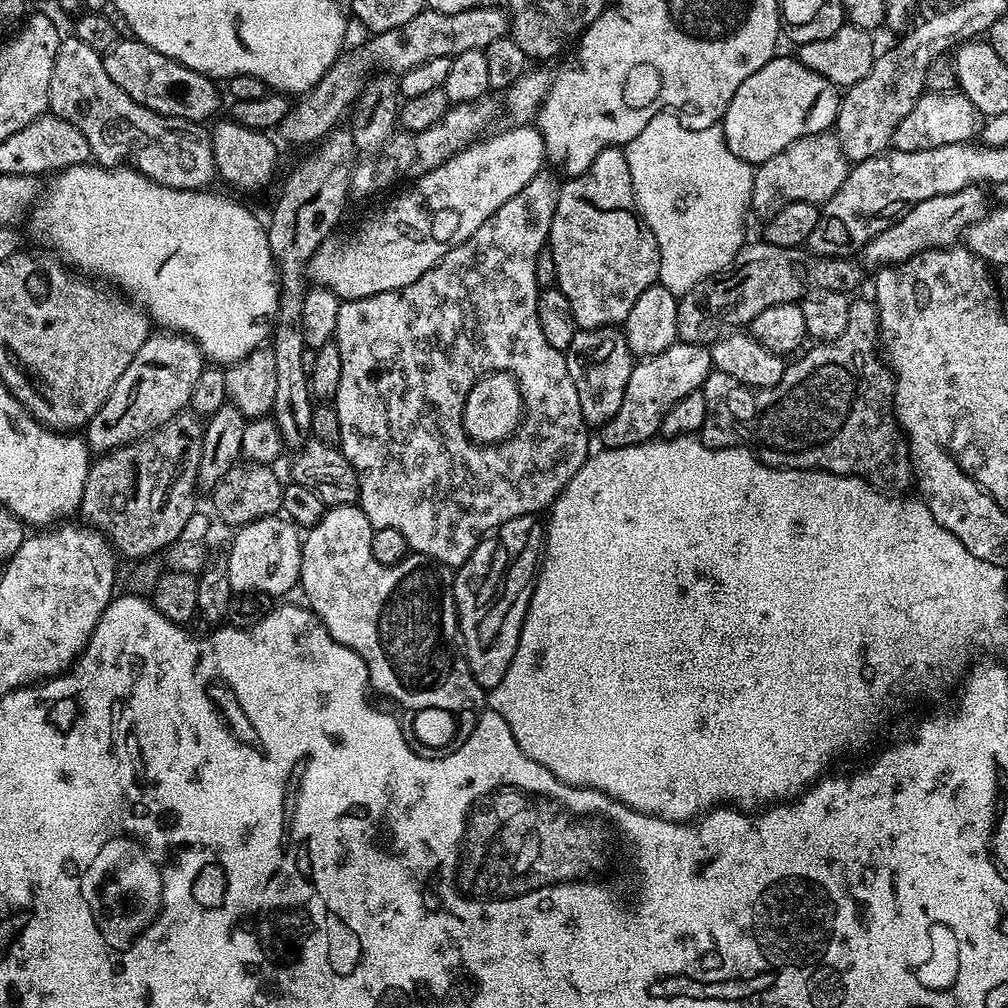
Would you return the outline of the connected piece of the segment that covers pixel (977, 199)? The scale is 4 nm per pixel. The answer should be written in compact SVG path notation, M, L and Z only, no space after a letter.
M969 186L954 194L942 194L934 198L926 198L926 202L918 202L911 210L895 220L890 227L882 230L862 249L863 263L872 270L887 266L893 262L908 260L919 252L929 248L947 248L955 245L956 240L965 235L968 227L978 222L989 211L990 203L984 197L985 189L980 186Z

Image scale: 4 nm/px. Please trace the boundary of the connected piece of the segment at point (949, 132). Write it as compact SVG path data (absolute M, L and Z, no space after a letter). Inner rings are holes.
M959 90L950 92L925 91L916 105L900 122L892 134L891 147L897 152L930 150L934 146L967 144L981 131L982 113Z

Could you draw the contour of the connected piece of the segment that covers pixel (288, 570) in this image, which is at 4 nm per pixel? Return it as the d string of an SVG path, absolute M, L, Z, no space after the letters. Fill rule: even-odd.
M283 515L262 516L235 529L236 537L228 548L226 563L233 593L265 592L268 596L280 596L295 589L300 582L302 566L302 532Z

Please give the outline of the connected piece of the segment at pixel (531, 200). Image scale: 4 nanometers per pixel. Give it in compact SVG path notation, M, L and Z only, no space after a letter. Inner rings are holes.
M542 170L510 202L498 206L498 210L466 242L454 246L433 268L426 270L418 282L410 282L410 286L402 286L394 290L386 290L382 294L374 294L357 300L346 300L338 310L338 326L334 343L338 346L338 354L342 354L342 374L338 378L338 390L334 397L334 407L338 414L340 427L339 449L354 466L358 486L360 487L359 506L366 514L373 529L389 528L397 532L413 553L429 556L449 566L466 563L470 554L490 532L498 526L510 522L510 518L540 514L551 509L560 491L578 474L590 455L588 448L588 432L590 425L582 418L582 406L578 406L578 390L574 390L574 381L570 379L570 370L566 370L566 358L542 334L542 326L538 323L538 294L540 285L534 278L534 266L538 262L538 254L546 247L550 234L550 222L554 222L554 210L560 197L561 181L556 180L557 173ZM492 372L508 372L516 379L524 403L523 419L516 432L500 443L476 443L468 436L463 426L463 408L467 394L475 386L476 380Z

